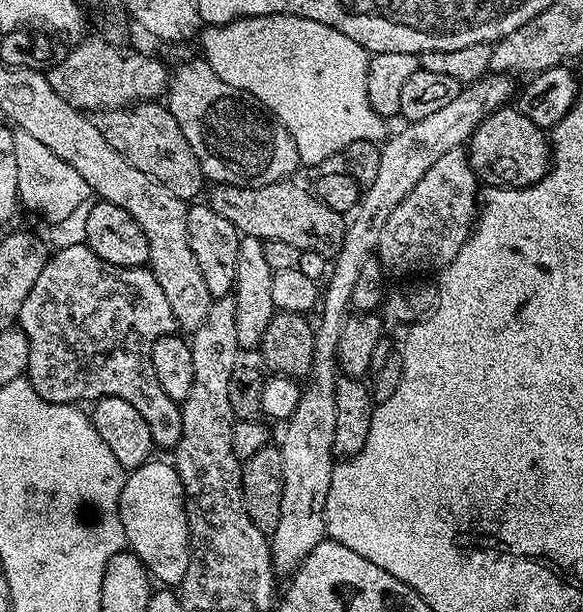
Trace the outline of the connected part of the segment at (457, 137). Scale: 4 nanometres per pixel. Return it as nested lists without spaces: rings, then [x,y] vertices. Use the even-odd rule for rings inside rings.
[[[490,74],[466,85],[450,105],[443,106],[430,117],[410,121],[403,126],[405,128],[393,136],[391,134],[382,145],[376,181],[366,185],[352,217],[354,220],[346,225],[343,246],[335,257],[334,266],[332,263],[331,273],[326,279],[327,286],[323,288],[319,310],[321,320],[316,323],[313,335],[313,371],[309,375],[309,384],[304,385],[299,405],[291,419],[286,421],[286,430],[279,441],[284,480],[282,509],[279,525],[270,535],[273,569],[278,575],[293,575],[312,550],[315,550],[315,546],[326,539],[326,498],[335,463],[333,446],[335,422],[338,420],[335,406],[338,344],[342,326],[351,310],[355,283],[363,262],[376,253],[391,211],[415,188],[415,183],[423,178],[423,174],[443,154],[466,145],[482,121],[512,99],[517,88],[512,80],[512,77],[505,74]]]

